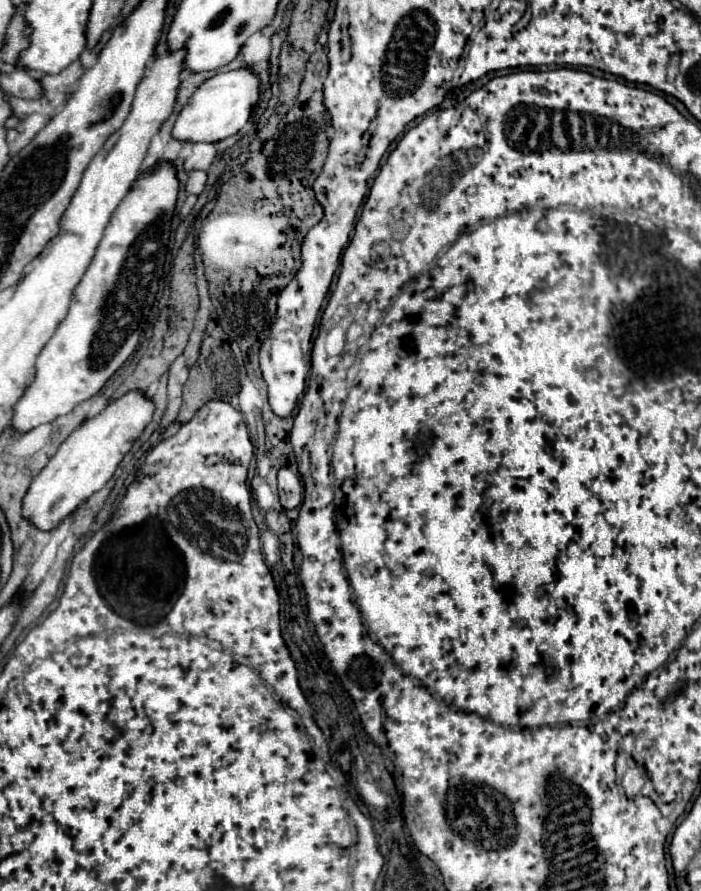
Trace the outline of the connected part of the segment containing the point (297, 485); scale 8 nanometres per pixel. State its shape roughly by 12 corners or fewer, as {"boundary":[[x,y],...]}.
{"boundary":[[288,466],[278,472],[280,504],[292,510],[304,498],[302,480]]}

